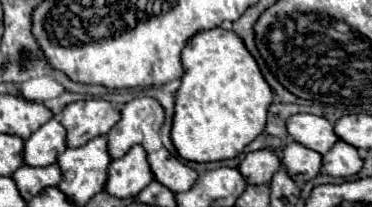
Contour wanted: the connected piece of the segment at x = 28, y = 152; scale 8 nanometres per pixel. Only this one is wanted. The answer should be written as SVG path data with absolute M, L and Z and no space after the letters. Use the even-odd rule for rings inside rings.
M52 118L24 142L24 160L28 166L50 166L66 148L66 128Z

